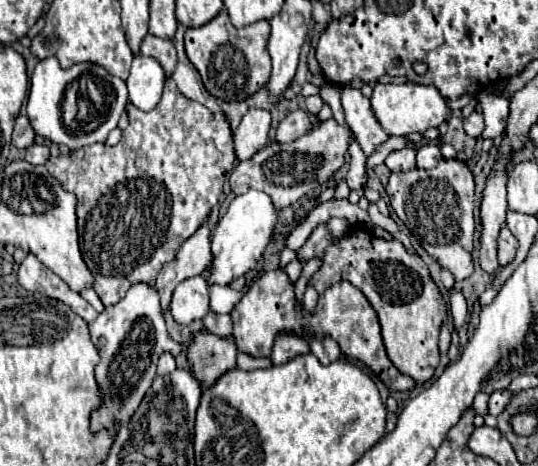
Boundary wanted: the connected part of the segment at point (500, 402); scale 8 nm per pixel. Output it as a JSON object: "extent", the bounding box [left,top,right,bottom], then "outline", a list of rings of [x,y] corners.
{"extent":[488,389,514,415],"outline":[[[502,389],[502,391],[498,391],[498,393],[492,393],[490,395],[490,401],[488,401],[488,411],[490,411],[490,415],[500,415],[502,411],[504,411],[504,407],[510,403],[510,399],[514,397],[514,393],[512,391],[508,391],[508,389]]]}

